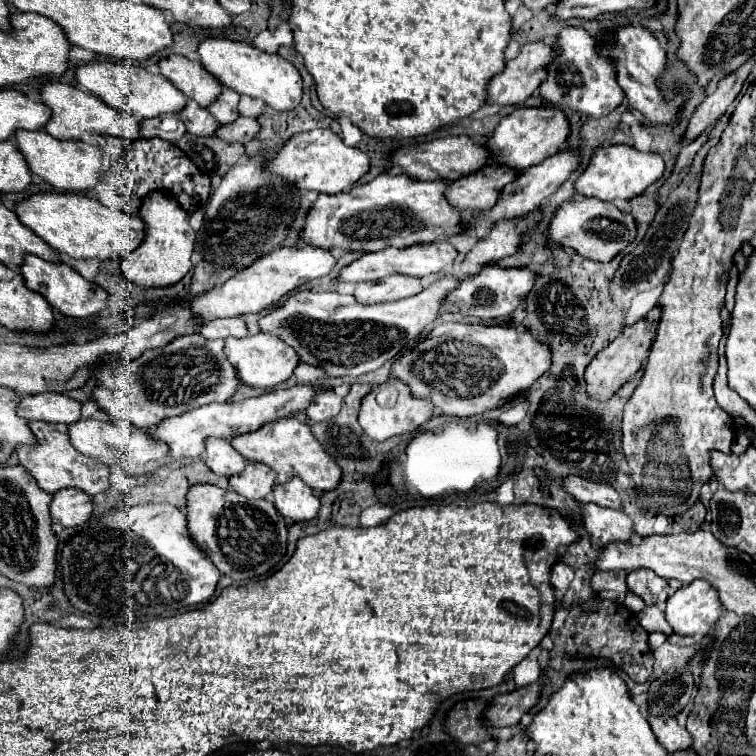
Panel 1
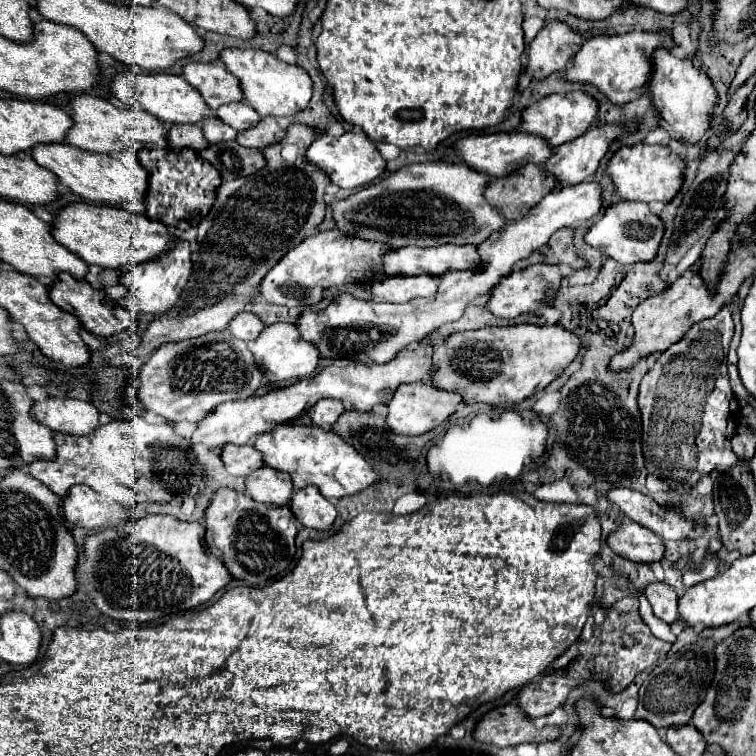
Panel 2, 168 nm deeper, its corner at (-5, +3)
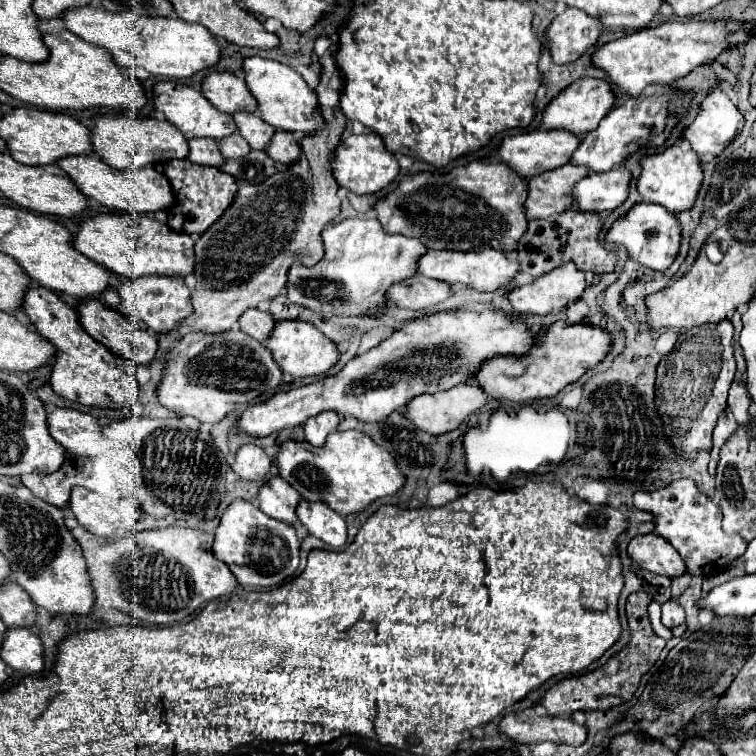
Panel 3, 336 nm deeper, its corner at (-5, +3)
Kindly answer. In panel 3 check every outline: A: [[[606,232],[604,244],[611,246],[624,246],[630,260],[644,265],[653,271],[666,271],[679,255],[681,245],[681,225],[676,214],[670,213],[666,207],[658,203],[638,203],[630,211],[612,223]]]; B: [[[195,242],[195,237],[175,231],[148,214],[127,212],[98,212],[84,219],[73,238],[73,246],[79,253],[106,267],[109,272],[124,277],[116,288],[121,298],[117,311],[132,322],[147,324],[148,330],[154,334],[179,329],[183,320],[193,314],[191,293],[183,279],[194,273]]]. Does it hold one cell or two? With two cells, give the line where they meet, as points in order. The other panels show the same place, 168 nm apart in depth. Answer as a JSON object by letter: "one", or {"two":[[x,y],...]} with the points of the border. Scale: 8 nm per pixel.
{"A":"one","B":{"two":[[124,279],[156,274],[177,276],[182,280]]}}

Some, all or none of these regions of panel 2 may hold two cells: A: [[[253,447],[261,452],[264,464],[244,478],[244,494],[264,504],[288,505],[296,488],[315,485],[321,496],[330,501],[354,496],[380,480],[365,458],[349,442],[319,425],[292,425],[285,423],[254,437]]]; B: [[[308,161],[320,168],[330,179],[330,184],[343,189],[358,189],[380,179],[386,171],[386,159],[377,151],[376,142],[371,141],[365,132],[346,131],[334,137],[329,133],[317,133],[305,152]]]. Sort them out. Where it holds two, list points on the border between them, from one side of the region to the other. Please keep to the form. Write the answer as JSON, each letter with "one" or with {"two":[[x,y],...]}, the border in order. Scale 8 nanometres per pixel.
{"A":{"two":[[264,464],[283,470],[290,477],[295,488]]},"B":"one"}

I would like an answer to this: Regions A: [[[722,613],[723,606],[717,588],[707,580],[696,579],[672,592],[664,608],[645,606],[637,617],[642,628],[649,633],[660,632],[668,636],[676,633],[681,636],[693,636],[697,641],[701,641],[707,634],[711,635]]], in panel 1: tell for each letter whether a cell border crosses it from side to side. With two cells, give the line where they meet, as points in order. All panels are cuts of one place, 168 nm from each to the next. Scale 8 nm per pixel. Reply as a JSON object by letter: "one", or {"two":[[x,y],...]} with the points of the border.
{"A":{"two":[[664,608],[665,619],[675,632]]}}

